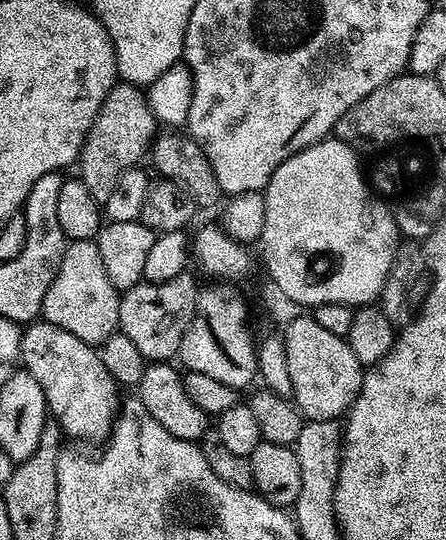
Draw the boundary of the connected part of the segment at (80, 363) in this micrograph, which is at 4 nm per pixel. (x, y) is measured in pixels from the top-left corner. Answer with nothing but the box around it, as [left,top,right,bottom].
[19,320,121,443]

